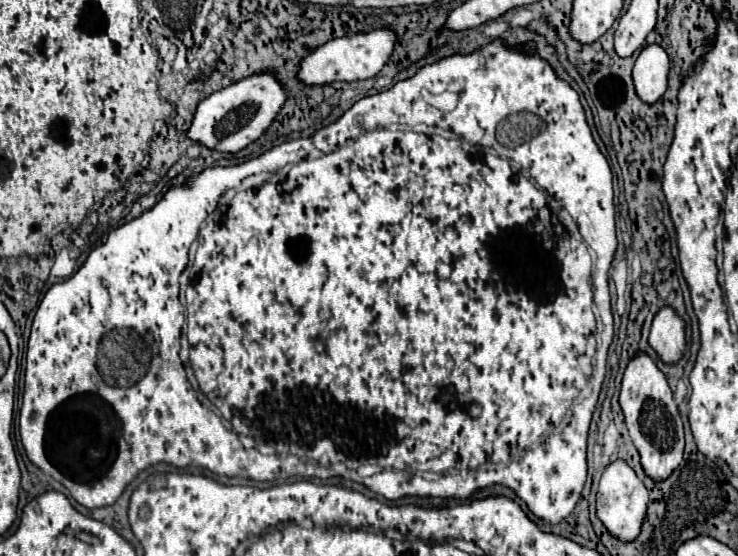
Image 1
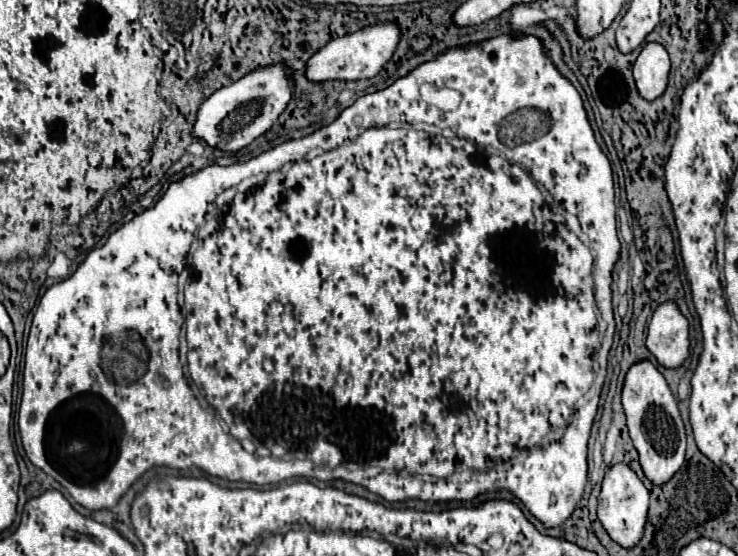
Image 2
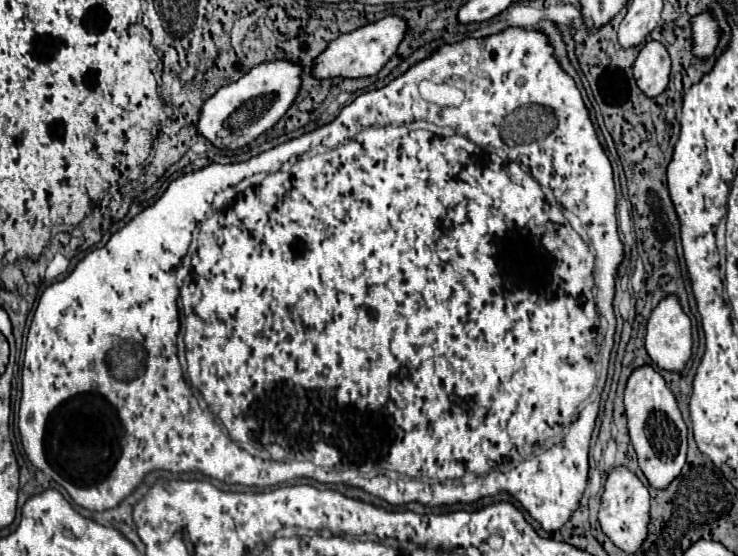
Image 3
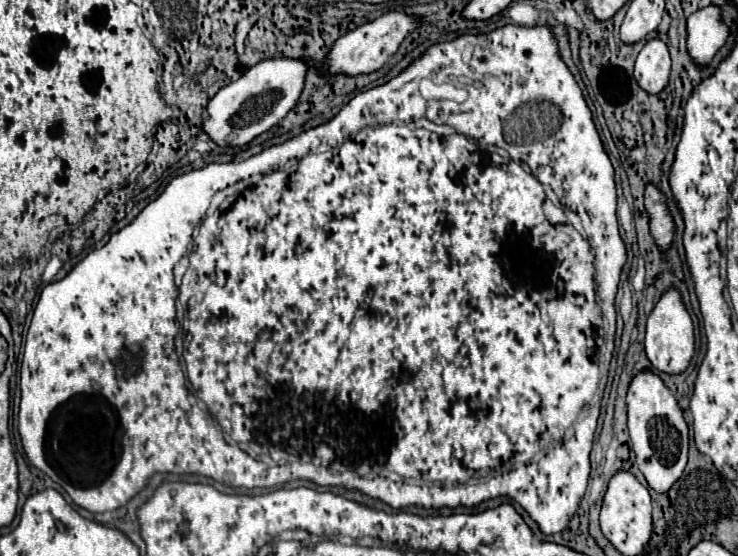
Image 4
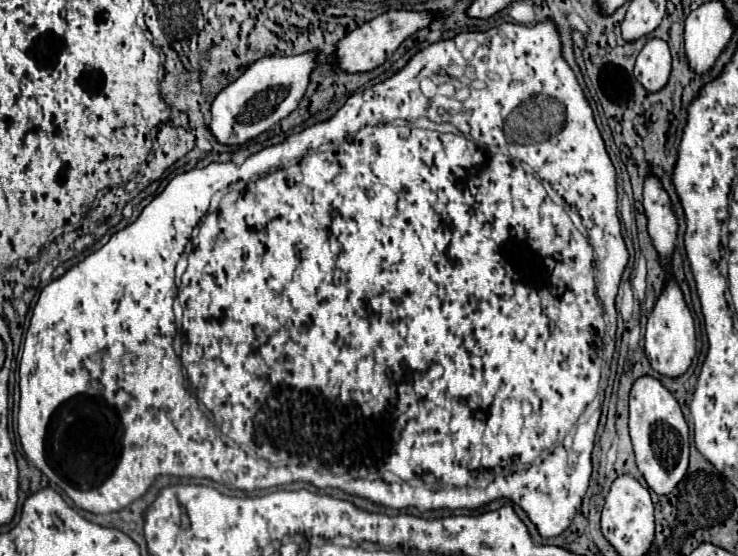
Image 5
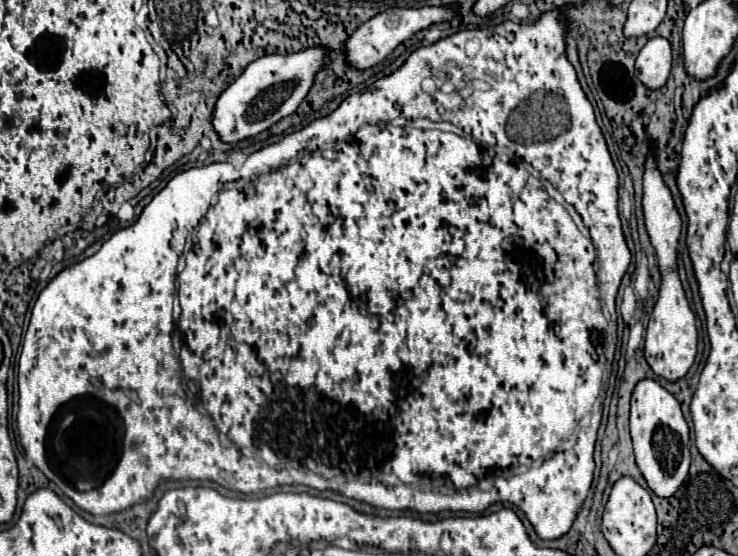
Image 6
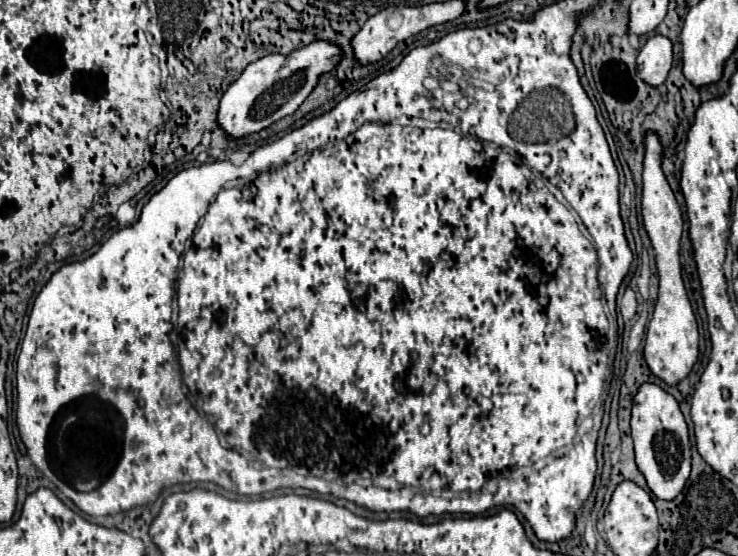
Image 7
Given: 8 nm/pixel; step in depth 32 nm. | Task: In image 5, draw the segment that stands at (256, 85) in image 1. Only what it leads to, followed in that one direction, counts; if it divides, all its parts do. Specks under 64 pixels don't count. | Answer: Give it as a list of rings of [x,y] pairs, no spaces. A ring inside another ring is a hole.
[[[314,54],[300,56],[266,56],[246,68],[246,72],[224,90],[218,92],[210,106],[210,122],[206,124],[218,144],[240,146],[258,134],[272,128],[276,122],[296,110],[306,92],[310,70],[314,68]]]

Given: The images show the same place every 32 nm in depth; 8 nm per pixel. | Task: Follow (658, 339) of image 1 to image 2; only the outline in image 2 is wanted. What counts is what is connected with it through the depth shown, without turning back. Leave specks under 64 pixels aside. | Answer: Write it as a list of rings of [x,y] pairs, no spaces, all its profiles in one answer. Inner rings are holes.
[[[664,302],[652,316],[646,338],[648,350],[666,366],[676,368],[688,356],[688,320],[680,314],[674,302]]]

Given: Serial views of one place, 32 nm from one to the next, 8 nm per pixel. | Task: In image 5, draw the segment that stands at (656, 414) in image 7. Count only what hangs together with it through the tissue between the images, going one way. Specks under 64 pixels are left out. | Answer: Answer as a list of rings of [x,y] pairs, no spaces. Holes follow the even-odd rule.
[[[640,376],[630,390],[630,438],[638,470],[656,494],[668,494],[688,468],[688,424],[680,404],[656,376]]]

